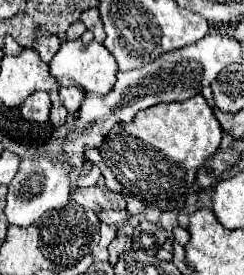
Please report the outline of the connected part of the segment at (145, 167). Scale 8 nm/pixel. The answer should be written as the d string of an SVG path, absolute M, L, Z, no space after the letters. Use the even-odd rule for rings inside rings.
M195 95L187 101L179 103L159 103L155 107L149 107L145 111L139 111L131 123L119 123L111 129L107 139L101 145L101 157L115 167L117 181L129 189L133 195L141 197L149 205L155 205L159 209L171 209L179 211L185 207L187 195L195 187L195 175L199 167L205 163L209 155L213 155L219 149L223 129L219 121L213 115L213 109L209 103L203 99L203 95Z

